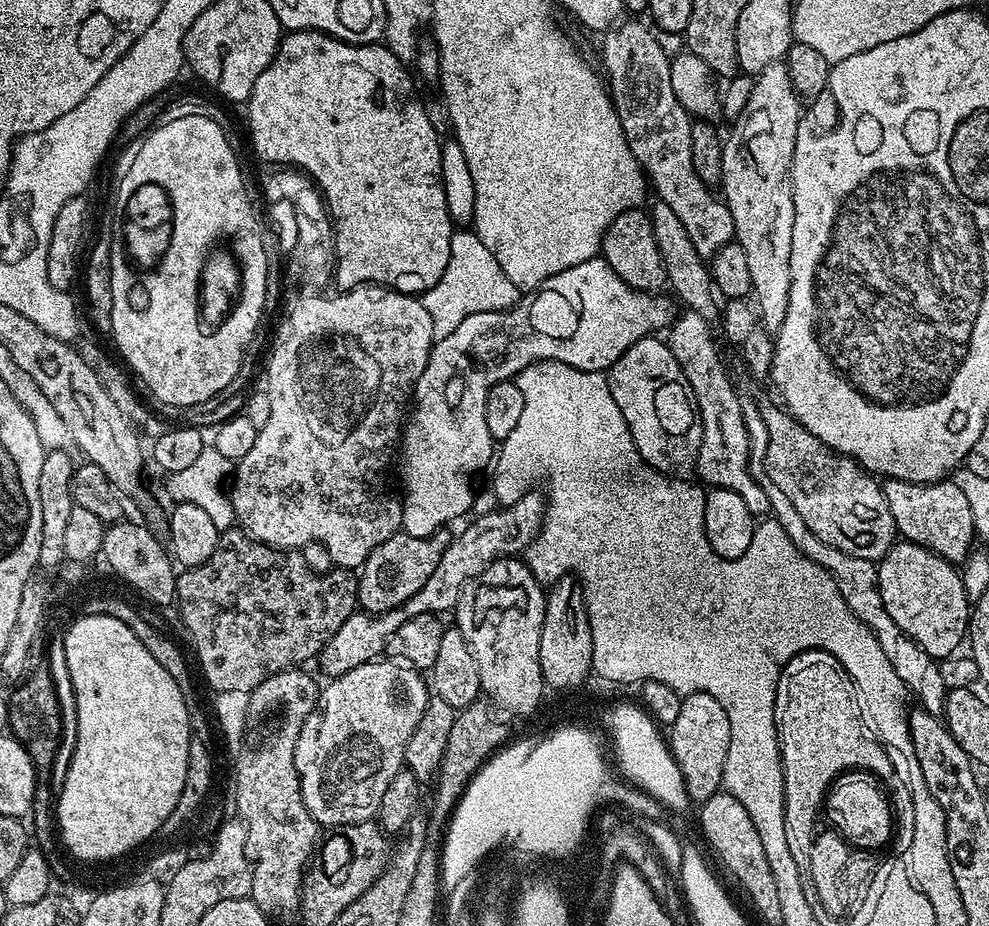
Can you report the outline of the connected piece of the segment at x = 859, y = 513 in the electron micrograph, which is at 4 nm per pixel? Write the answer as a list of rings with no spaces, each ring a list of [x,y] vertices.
[[[752,378],[747,382],[747,399],[755,404],[766,425],[768,444],[764,469],[793,503],[802,522],[816,538],[835,549],[873,562],[883,559],[898,534],[883,485],[857,461],[832,451],[816,435],[810,434],[804,424],[798,423],[790,412],[760,389],[761,381]]]

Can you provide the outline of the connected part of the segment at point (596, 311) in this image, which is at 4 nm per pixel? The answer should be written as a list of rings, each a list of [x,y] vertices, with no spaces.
[[[593,258],[591,260],[587,260],[586,262],[578,262],[578,266],[570,266],[566,270],[562,270],[562,274],[554,274],[550,278],[546,278],[546,282],[542,282],[538,285],[537,288],[531,289],[517,303],[515,306],[503,311],[503,312],[479,312],[478,314],[470,314],[466,316],[462,322],[458,322],[458,326],[454,326],[454,330],[450,330],[450,334],[446,334],[445,336],[439,337],[433,343],[432,352],[428,355],[428,361],[426,362],[426,370],[422,370],[422,374],[416,380],[416,386],[414,389],[414,403],[411,405],[410,408],[410,415],[407,417],[406,423],[403,425],[402,428],[402,456],[404,452],[404,492],[402,488],[402,503],[404,509],[402,510],[402,531],[406,534],[410,534],[411,536],[430,536],[433,532],[441,531],[445,526],[444,524],[448,524],[451,520],[456,520],[459,518],[460,515],[463,514],[464,511],[467,510],[468,507],[472,504],[472,479],[475,478],[476,472],[480,472],[483,470],[484,467],[489,467],[490,461],[493,459],[494,456],[494,441],[492,439],[492,435],[490,434],[490,430],[486,430],[486,394],[490,394],[490,386],[494,386],[498,382],[502,382],[503,380],[510,380],[517,376],[519,376],[520,372],[524,368],[529,368],[531,364],[534,362],[539,362],[542,360],[557,360],[560,364],[565,364],[566,366],[574,366],[578,370],[582,370],[583,372],[602,372],[607,373],[608,369],[611,368],[612,363],[614,363],[618,358],[622,358],[622,354],[626,349],[630,346],[634,346],[634,342],[638,342],[644,336],[651,336],[653,334],[659,333],[659,328],[661,330],[667,329],[669,325],[671,325],[674,319],[674,311],[672,312],[672,304],[670,301],[667,300],[664,296],[656,296],[660,294],[653,294],[651,291],[648,290],[641,290],[639,288],[632,288],[625,280],[622,278],[618,278],[618,274],[614,271],[611,266],[609,266],[605,260],[602,258]]]

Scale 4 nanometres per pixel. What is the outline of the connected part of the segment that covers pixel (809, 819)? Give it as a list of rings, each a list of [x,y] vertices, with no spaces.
[[[809,648],[791,656],[780,670],[774,702],[776,736],[780,739],[780,764],[784,767],[784,817],[786,818],[786,846],[806,846],[798,840],[814,836],[814,818],[821,809],[824,793],[837,776],[849,770],[863,770],[881,781],[889,782],[896,776],[897,765],[887,748],[880,743],[877,733],[866,723],[854,695],[852,681],[840,660],[821,648]]]

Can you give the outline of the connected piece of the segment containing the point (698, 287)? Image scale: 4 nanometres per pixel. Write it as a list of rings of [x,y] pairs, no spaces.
[[[659,198],[653,199],[650,217],[654,242],[658,242],[658,254],[664,266],[666,284],[680,295],[680,300],[684,303],[683,307],[687,311],[700,314],[709,322],[715,321],[718,316],[718,300],[714,295],[712,273],[705,257],[700,256],[698,250],[694,250],[694,242],[690,242],[690,234],[686,234],[686,226],[682,226],[682,221],[674,215],[674,210],[670,210],[670,206],[666,206],[666,202],[662,202]]]

